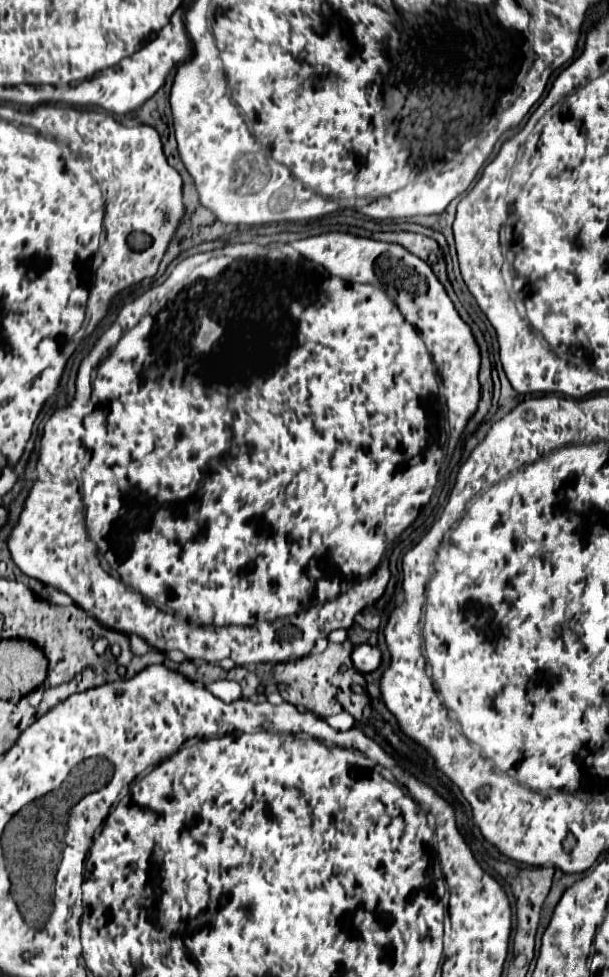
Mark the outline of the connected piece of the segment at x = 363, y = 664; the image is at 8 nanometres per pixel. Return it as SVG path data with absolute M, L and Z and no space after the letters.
M361 644L353 650L353 664L359 672L363 674L369 674L369 672L375 672L379 666L381 666L381 650L375 648L375 646L369 646L369 644Z

